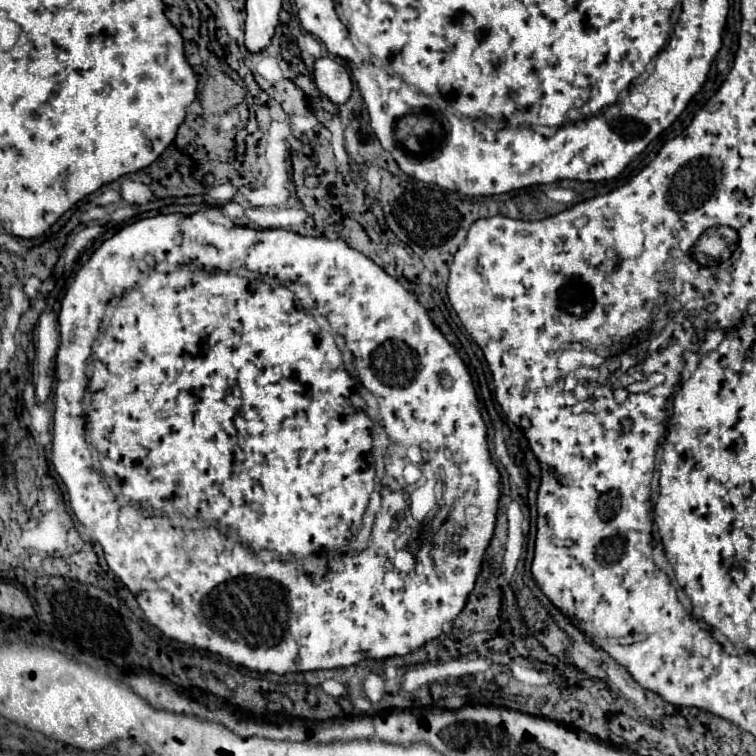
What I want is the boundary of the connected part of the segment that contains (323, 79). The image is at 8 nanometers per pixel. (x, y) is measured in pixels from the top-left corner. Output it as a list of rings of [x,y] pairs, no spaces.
[[[318,58],[314,64],[314,82],[318,90],[334,104],[344,104],[352,92],[352,80],[334,58]]]

